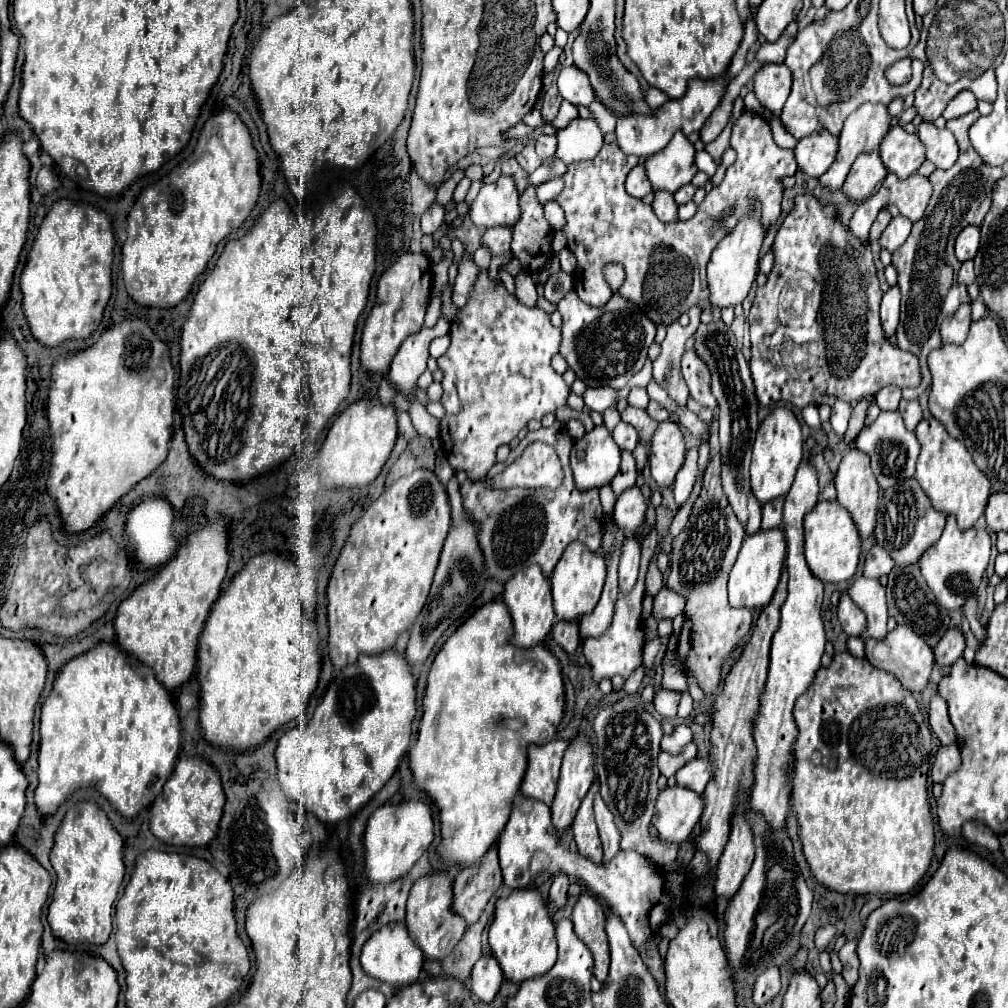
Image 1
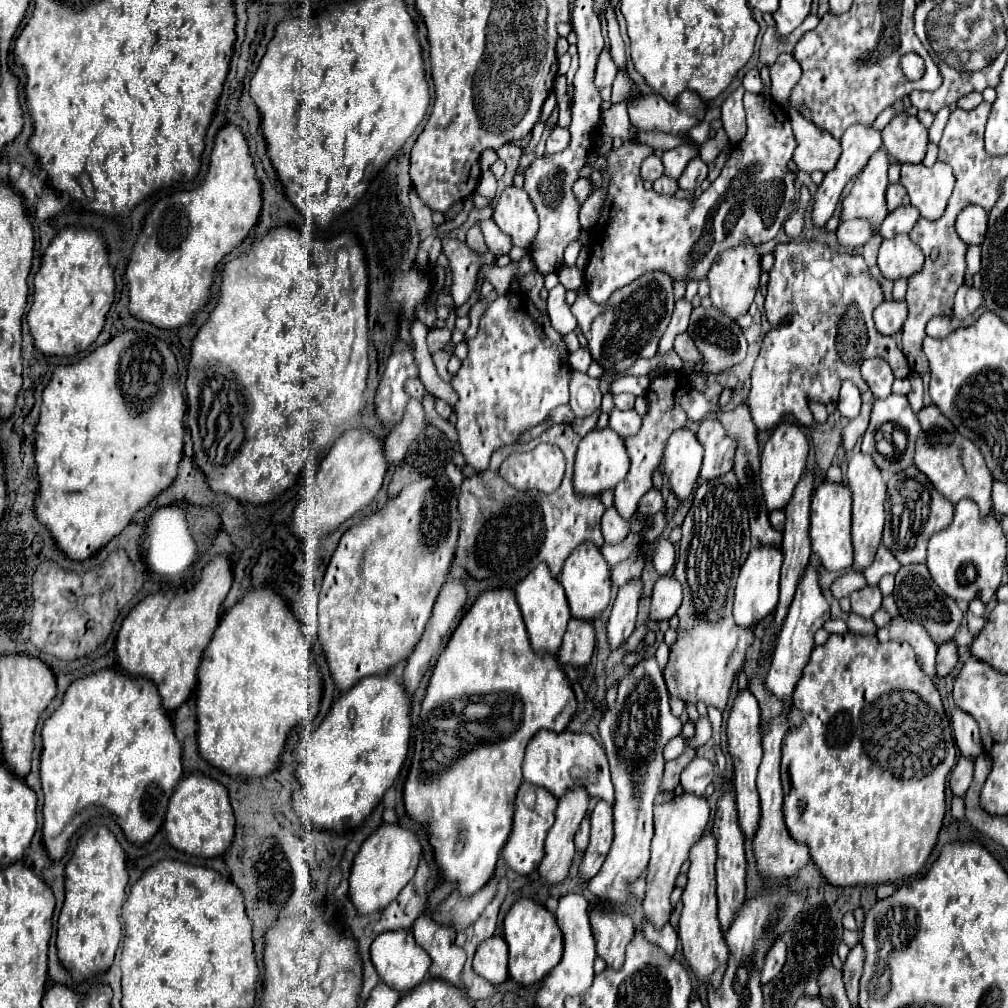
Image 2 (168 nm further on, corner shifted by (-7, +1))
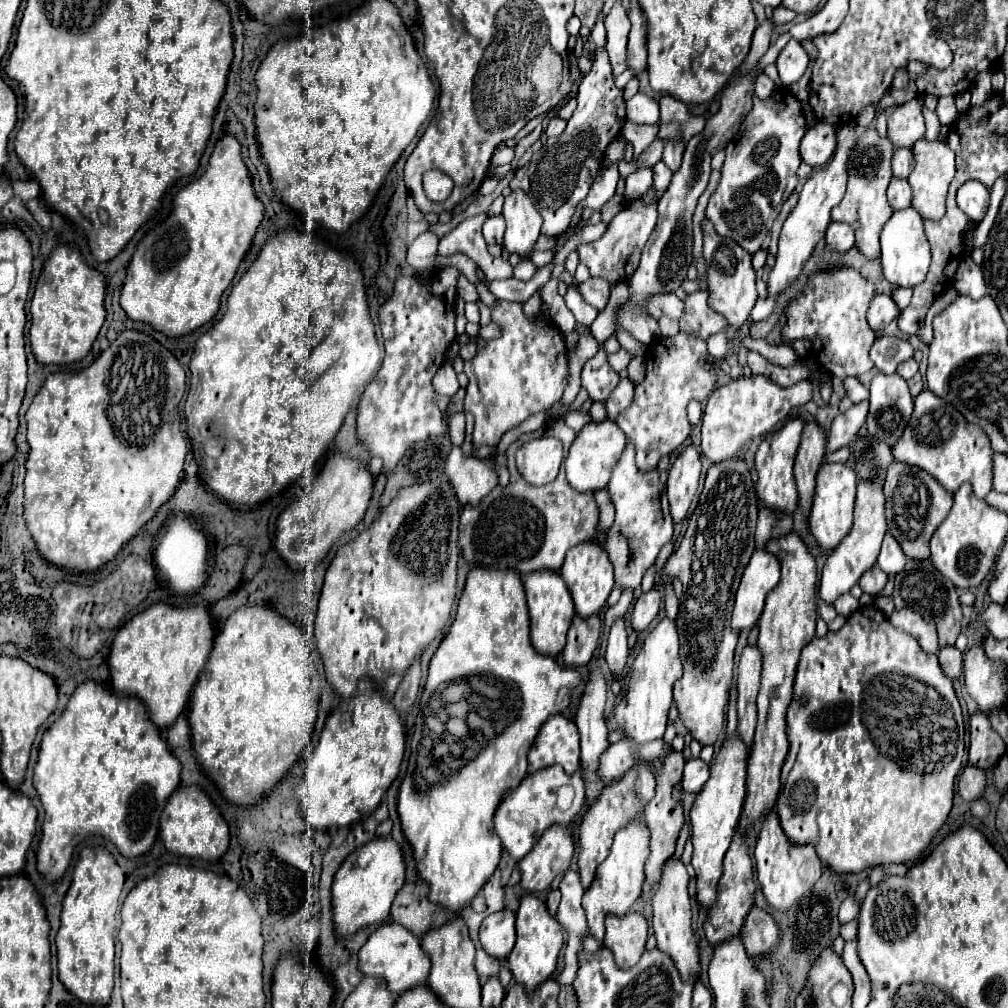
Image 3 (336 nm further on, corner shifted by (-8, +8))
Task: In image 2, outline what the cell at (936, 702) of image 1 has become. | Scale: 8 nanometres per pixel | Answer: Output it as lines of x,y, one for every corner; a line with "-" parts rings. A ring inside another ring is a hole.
952,709
952,729
956,745
964,757
976,759
984,751
984,745
980,743
980,729
972,715
960,709

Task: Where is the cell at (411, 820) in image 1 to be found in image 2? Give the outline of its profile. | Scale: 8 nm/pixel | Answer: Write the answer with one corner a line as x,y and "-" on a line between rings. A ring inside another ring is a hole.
380,825
360,847
360,851
354,857
352,869
350,869
350,887
348,895
354,903
356,911
360,915
370,915
376,911
382,911
386,905
390,905
398,893
406,887
406,883
414,877
416,865
420,859
422,847
416,839
416,835
400,825

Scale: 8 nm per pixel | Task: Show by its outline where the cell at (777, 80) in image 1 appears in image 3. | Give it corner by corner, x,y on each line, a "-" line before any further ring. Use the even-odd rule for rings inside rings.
789,40
789,44
779,52
775,64
779,70
781,86
789,88
795,82
799,82
801,76
805,74
807,64
809,64
809,56
797,40

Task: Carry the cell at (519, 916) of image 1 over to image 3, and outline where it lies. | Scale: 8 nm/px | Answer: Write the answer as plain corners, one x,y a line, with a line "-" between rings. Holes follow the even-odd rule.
525,894
519,902
517,914
515,914
515,928
517,928
517,944
513,952
507,958
507,966
513,972
513,978
527,988
527,992
533,992
537,984
543,984
557,968
557,956
565,942
563,928
555,920
555,916
549,914
543,900
539,900
533,894

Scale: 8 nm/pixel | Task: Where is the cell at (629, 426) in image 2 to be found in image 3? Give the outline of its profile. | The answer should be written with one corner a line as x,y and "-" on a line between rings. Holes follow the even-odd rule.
623,378
619,382
619,386
611,392
611,396
605,402
605,406
607,406
607,418
615,422
617,416
633,404
633,400
635,400
635,386
631,384
629,378

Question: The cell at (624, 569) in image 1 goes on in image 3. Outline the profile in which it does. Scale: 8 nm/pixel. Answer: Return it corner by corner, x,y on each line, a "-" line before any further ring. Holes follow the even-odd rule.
623,616
615,618
611,628
609,628
609,636
607,636
607,650
605,650
605,660
609,670
617,676
623,672
625,662
629,656
629,648
627,648
627,630
625,630
625,620

